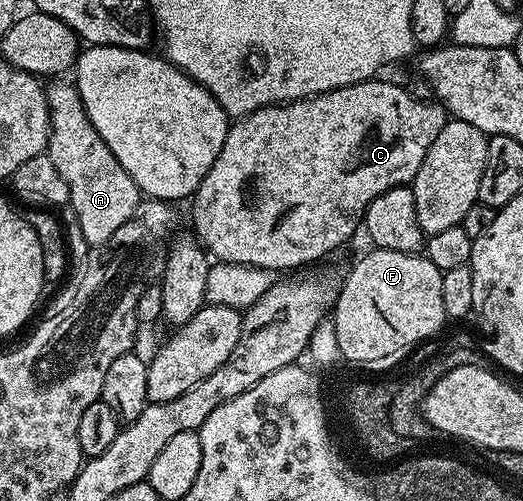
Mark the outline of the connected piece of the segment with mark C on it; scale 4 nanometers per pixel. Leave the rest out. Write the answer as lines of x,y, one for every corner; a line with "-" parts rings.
370,80
344,86
326,94
316,94
313,98
300,98
298,102
287,102
279,106
265,106
254,114
246,114
244,118
234,121
227,132
227,140
223,140
223,152
215,156
215,164
211,164
211,172
203,176
196,194
192,195
193,226
196,237
203,243
206,251
214,259
235,264
247,264
260,270
278,272
297,272
302,268
309,268
312,262
328,256
332,250
337,250
353,233
358,233
359,227
365,221
365,213
375,200
375,196
383,196
396,186
409,186
415,172
419,172
419,164
423,164
423,156
427,156
427,148
435,144
435,136
443,132
447,121
447,111
444,106
430,100
420,102
414,98
408,89
396,86
393,82

